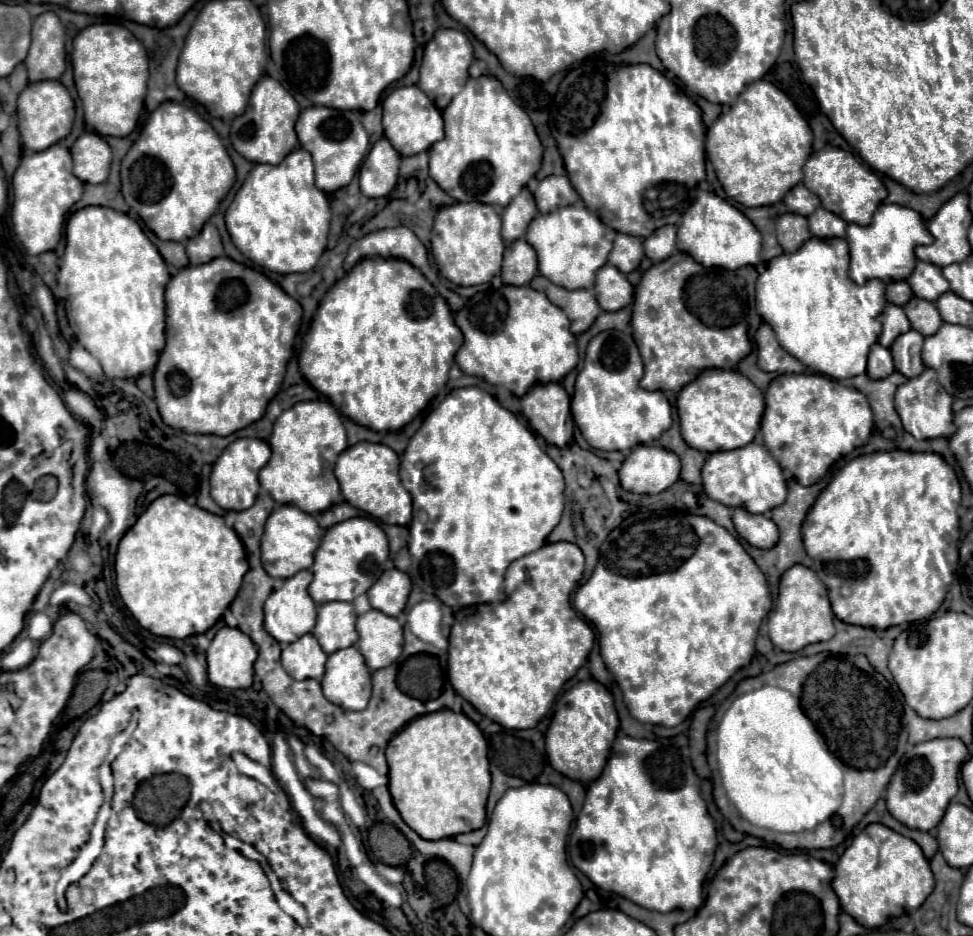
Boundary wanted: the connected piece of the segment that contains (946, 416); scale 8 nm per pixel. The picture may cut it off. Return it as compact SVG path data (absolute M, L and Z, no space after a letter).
M926 367L922 375L914 377L914 379L908 379L902 387L898 387L896 391L896 399L894 399L894 405L896 405L896 411L902 419L902 425L904 429L914 435L916 439L932 439L932 437L950 437L954 435L956 427L952 423L954 419L954 413L952 413L952 403L954 403L954 397L952 395L946 395L944 391L936 395L936 405L930 405L928 403L928 395L926 395L926 389L928 385L936 381L936 371Z

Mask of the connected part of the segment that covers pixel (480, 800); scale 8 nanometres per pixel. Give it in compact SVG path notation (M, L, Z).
M450 709L422 715L388 743L386 759L394 807L422 839L454 837L484 825L490 791L488 743L470 717Z

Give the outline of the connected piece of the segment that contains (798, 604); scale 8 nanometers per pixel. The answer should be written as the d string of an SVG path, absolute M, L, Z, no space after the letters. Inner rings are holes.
M794 565L782 575L780 593L766 620L770 641L782 651L800 651L810 643L830 641L836 633L828 591L818 575L804 565Z

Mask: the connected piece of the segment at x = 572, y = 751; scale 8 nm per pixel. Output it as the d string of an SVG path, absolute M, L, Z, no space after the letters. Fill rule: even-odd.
M594 679L580 681L572 689L568 689L562 697L558 697L558 701L556 701L554 717L546 731L548 761L556 771L560 771L562 775L566 775L574 781L594 781L594 779L598 779L598 775L602 773L602 767L606 765L606 759L610 755L610 745L616 737L616 731L618 731L618 715L616 715L614 699L612 699L610 691Z

